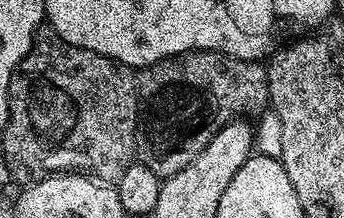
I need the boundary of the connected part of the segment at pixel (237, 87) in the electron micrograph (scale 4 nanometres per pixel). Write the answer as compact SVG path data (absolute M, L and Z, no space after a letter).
M191 50L185 54L175 54L166 60L158 60L153 66L143 67L138 74L136 101L140 104L138 118L142 123L137 125L136 128L136 158L146 168L150 168L150 172L154 172L163 180L169 178L174 172L186 168L186 164L190 164L190 160L194 160L194 156L198 156L198 152L202 152L202 148L206 148L206 144L210 144L212 137L214 137L227 122L239 119L241 116L248 114L254 114L254 116L259 115L261 111L269 105L268 71L259 61L247 62L241 58L231 58L225 54L219 54L213 50Z

